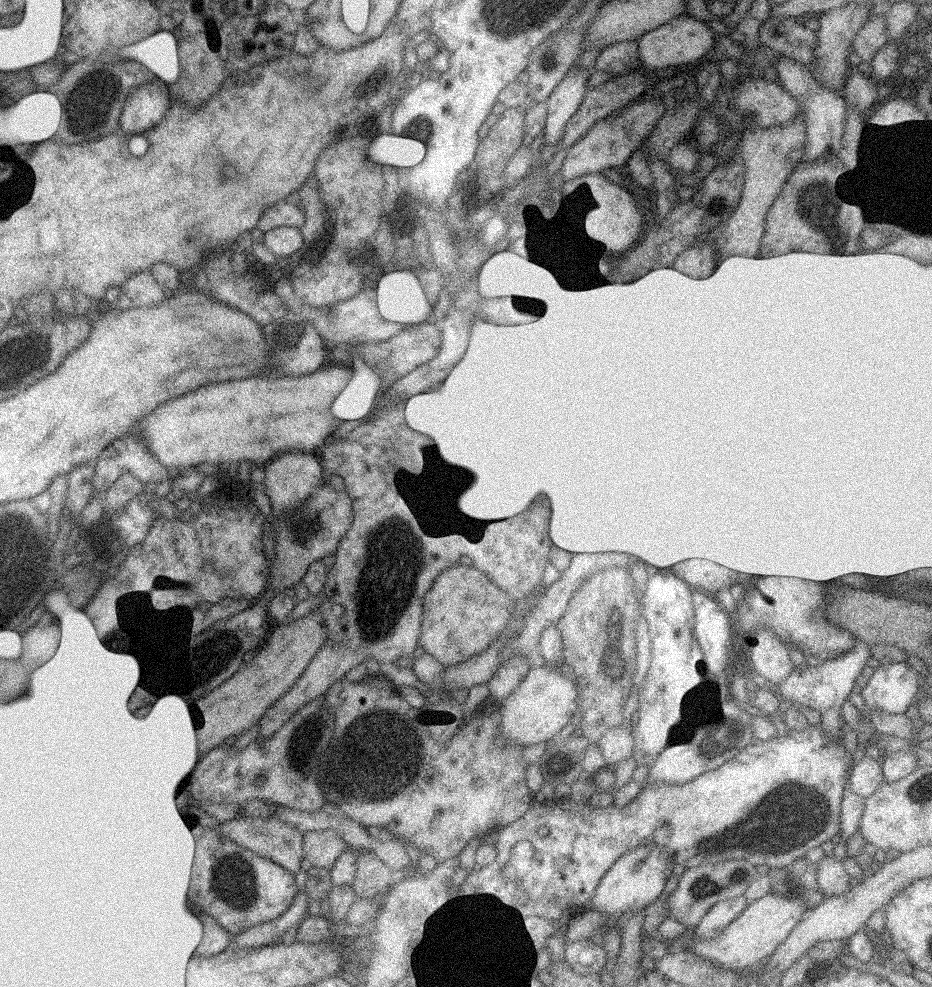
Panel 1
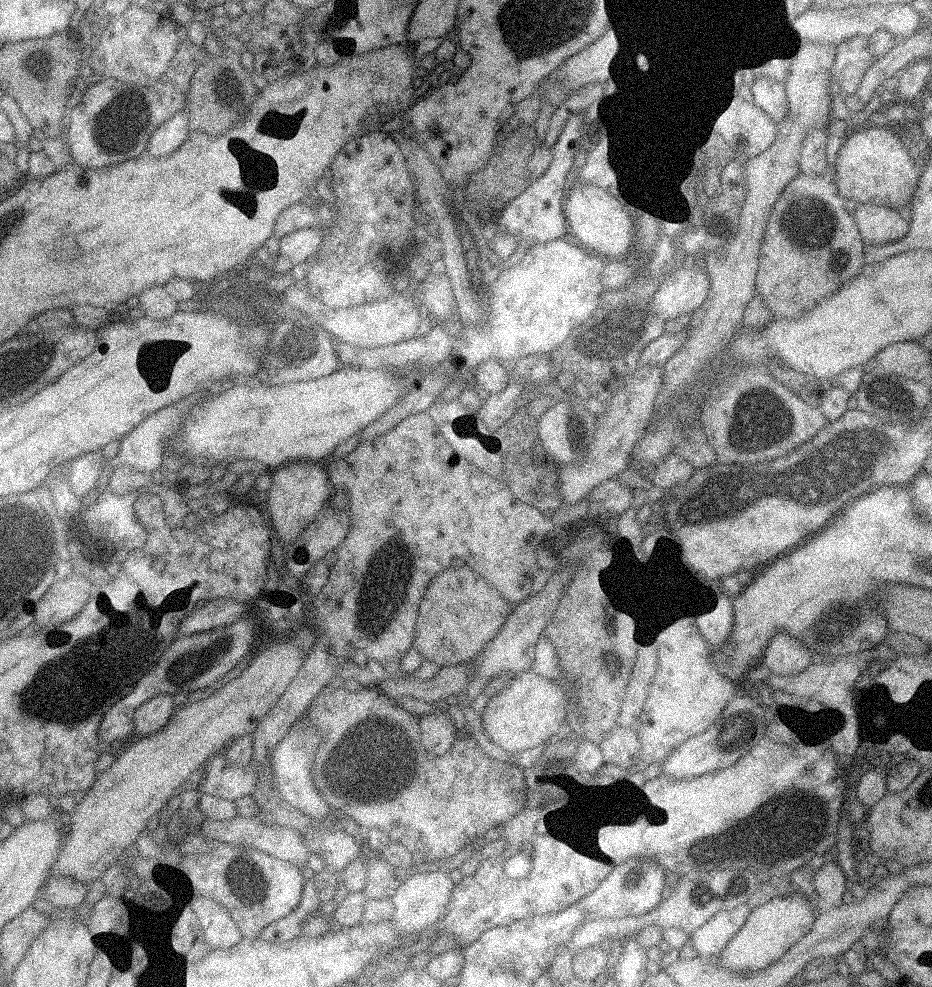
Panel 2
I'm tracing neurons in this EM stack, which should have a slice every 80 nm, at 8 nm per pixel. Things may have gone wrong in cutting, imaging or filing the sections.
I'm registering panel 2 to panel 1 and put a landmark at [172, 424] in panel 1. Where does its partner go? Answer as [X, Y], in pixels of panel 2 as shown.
[174, 426]

